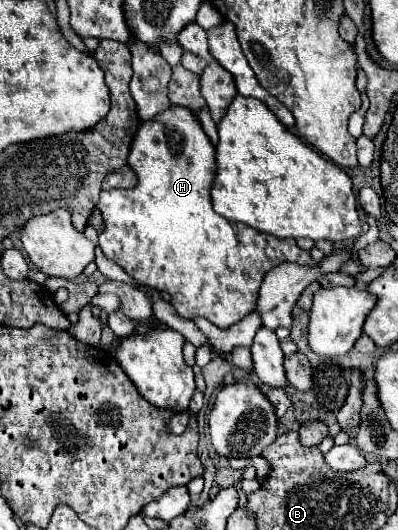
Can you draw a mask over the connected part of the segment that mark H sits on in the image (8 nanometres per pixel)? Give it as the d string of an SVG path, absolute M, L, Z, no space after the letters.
M172 105L154 119L142 123L128 157L128 163L138 175L138 185L134 189L112 189L100 193L98 211L104 219L104 231L100 233L98 243L104 255L122 265L124 271L136 281L170 293L172 305L182 317L194 319L200 315L216 327L228 329L256 309L260 283L272 267L284 261L312 265L312 259L308 251L296 245L294 239L278 239L242 223L234 225L212 209L210 191L212 179L216 177L214 157L216 147L202 131L198 117L184 107Z

